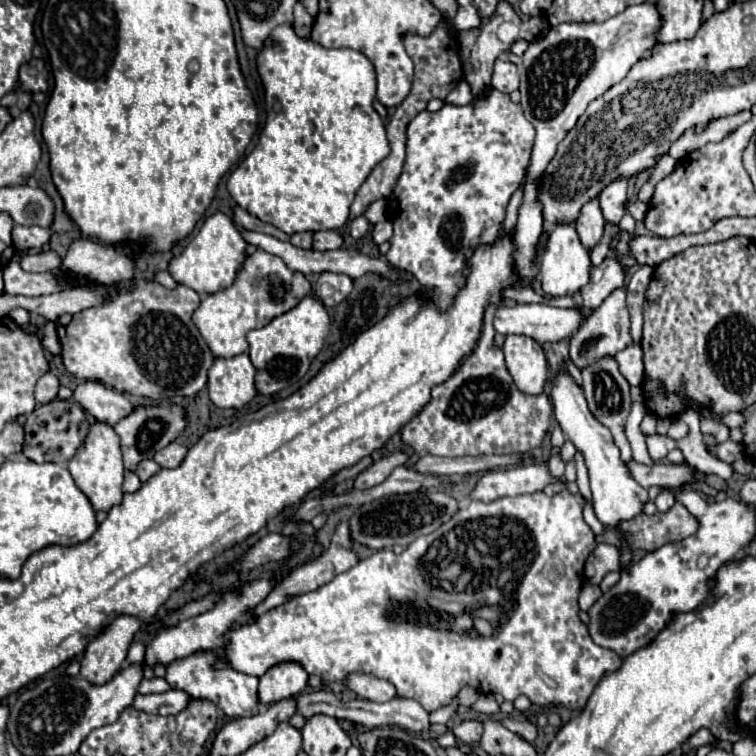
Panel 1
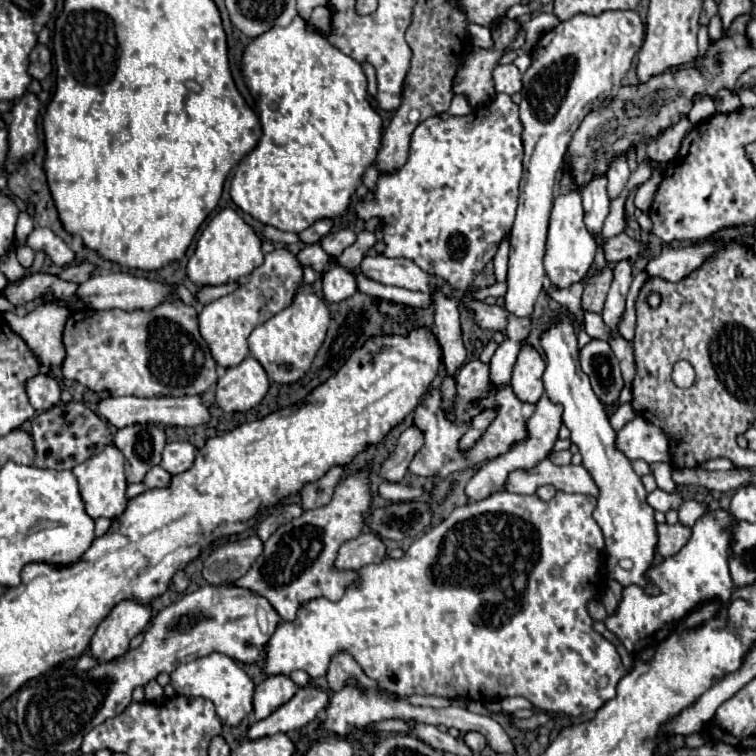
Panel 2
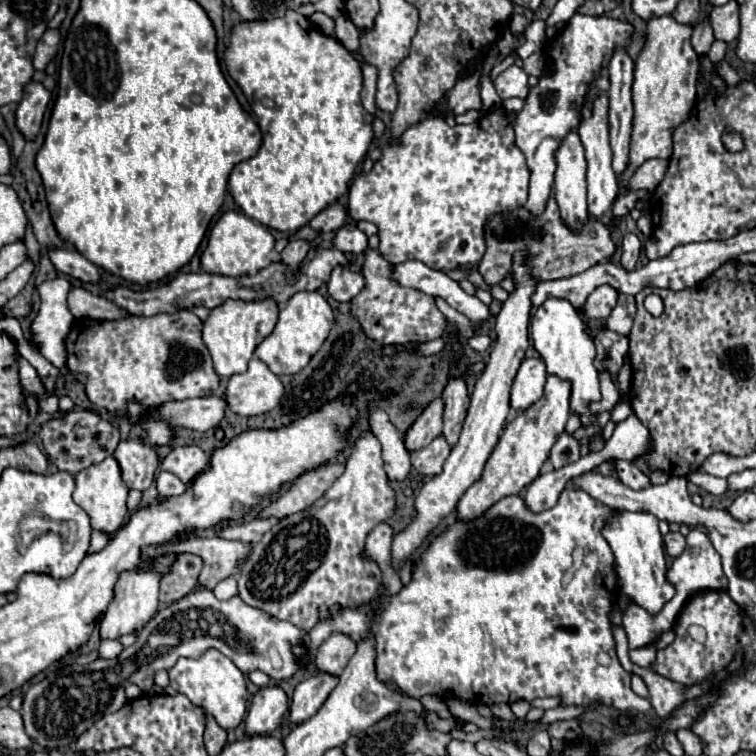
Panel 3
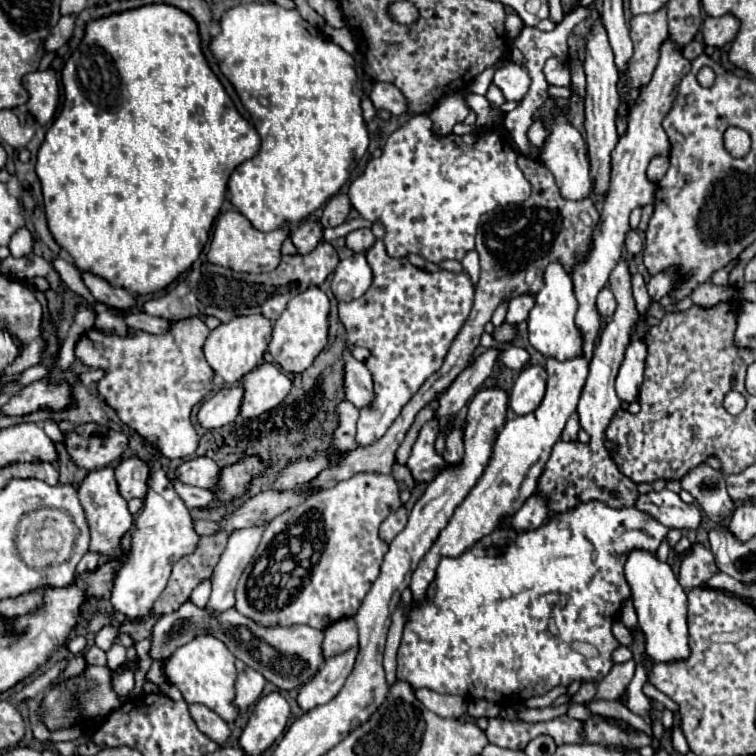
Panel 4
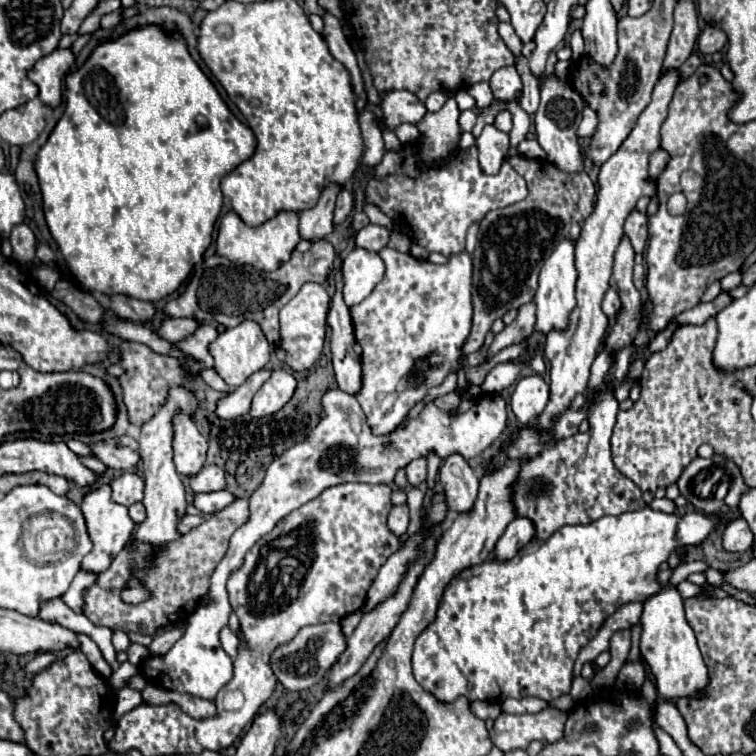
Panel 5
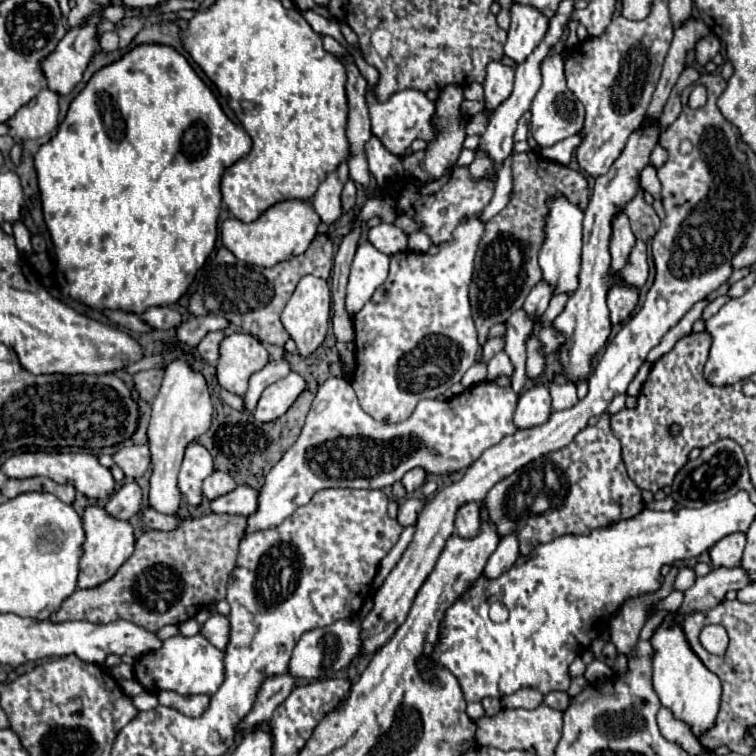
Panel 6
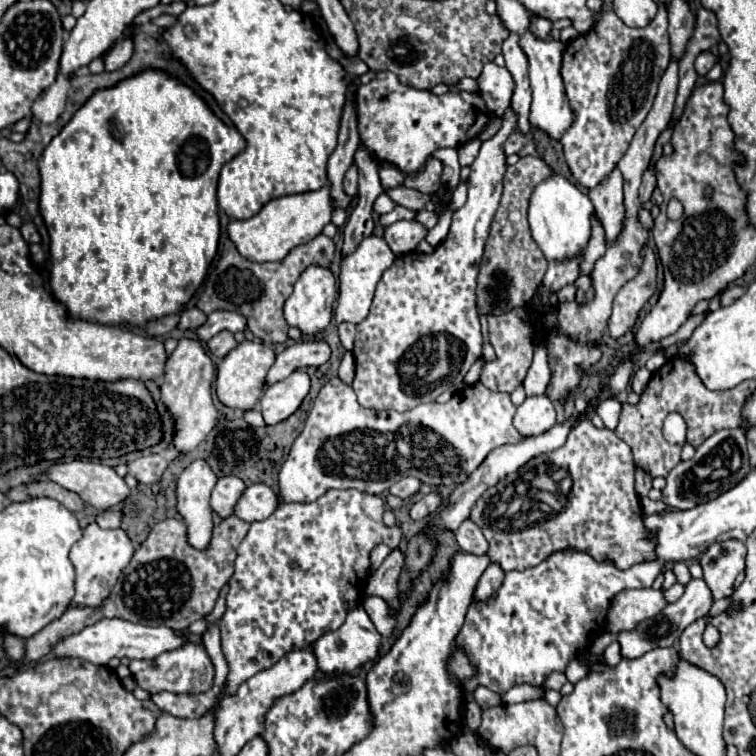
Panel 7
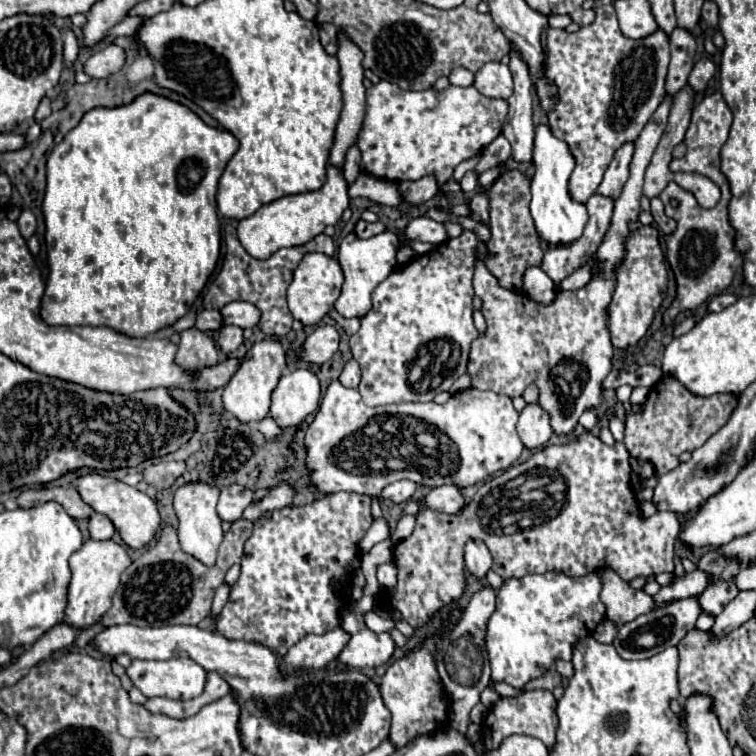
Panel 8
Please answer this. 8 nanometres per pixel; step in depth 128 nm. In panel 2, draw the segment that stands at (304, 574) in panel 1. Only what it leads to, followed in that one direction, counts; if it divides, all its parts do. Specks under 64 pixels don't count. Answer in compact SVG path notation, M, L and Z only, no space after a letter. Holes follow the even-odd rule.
M362 532L358 538L352 538L340 546L334 566L338 570L358 570L370 562L380 562L384 556L384 542L376 534Z

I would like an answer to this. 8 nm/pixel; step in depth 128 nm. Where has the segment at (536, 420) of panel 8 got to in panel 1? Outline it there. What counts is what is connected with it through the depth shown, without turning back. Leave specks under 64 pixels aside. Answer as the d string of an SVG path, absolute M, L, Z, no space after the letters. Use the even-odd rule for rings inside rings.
M512 334L506 336L502 350L516 386L526 394L542 394L548 380L548 362L542 346L530 336Z

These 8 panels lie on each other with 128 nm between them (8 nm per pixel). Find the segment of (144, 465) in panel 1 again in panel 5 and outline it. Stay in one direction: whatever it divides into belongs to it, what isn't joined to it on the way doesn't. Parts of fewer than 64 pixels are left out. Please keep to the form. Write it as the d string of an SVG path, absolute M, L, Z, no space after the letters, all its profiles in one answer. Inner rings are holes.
M218 490L218 492L204 492L204 494L194 494L194 506L202 514L214 514L222 508L226 508L230 502L234 502L234 496L228 490Z

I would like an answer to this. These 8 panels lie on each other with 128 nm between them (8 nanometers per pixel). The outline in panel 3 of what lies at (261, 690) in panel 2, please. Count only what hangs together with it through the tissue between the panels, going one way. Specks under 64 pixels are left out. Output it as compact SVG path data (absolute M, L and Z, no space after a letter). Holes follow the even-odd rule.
M264 686L260 688L252 702L246 716L246 734L264 734L276 730L288 712L288 696L280 686Z

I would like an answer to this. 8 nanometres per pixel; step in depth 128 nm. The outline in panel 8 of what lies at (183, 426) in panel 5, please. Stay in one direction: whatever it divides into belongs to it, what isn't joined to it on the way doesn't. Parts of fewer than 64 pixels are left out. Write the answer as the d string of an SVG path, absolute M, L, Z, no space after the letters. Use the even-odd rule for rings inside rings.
M186 482L184 486L180 486L174 494L174 510L178 516L178 538L180 538L180 546L186 554L192 554L194 558L198 558L200 562L204 562L206 566L212 566L216 562L216 554L218 554L218 546L222 542L222 520L216 514L216 502L218 502L218 488L208 484L208 482Z

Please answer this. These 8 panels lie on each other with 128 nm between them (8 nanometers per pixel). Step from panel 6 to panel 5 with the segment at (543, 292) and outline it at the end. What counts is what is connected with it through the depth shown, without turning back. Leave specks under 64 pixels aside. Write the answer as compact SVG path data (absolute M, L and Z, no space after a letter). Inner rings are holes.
M528 302L526 306L522 306L518 310L518 316L512 324L508 324L500 334L494 336L494 342L488 346L488 356L484 358L484 362L492 360L496 352L500 352L506 346L518 344L524 338L528 338L534 332L534 318L536 318L536 310L534 310L534 302Z

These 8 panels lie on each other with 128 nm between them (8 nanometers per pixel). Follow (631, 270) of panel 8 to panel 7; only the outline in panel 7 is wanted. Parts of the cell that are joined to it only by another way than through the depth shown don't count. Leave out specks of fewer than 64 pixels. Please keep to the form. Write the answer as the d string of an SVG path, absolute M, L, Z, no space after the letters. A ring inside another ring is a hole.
M646 246L644 250L644 264L636 278L626 282L620 292L614 298L612 314L608 318L608 332L612 338L620 338L626 334L638 318L638 312L642 310L644 302L654 294L656 288L656 256Z

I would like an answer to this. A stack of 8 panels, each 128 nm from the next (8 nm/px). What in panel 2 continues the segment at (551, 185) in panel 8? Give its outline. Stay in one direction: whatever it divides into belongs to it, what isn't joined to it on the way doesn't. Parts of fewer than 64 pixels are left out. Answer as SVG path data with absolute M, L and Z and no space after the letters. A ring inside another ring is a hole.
M562 316L558 324L540 338L540 344L546 352L546 396L562 406L562 424L572 432L570 440L578 446L578 452L582 454L582 466L588 470L598 488L594 520L604 532L610 578L618 580L622 586L638 584L646 586L650 594L658 594L658 590L654 590L654 586L646 582L646 570L652 566L654 546L658 542L654 510L646 502L648 492L642 486L640 476L632 470L626 454L616 448L616 432L612 430L602 404L592 392L590 380L578 366L578 342L572 330L572 322Z

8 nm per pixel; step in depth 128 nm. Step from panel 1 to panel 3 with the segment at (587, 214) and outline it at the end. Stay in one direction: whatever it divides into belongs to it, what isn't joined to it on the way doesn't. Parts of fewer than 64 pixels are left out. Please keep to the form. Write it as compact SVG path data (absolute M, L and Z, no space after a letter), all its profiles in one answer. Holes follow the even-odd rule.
M604 68L600 72L600 78L594 82L594 88L598 90L598 96L592 104L592 118L588 120L582 120L582 124L578 126L578 134L580 134L580 140L582 140L582 146L586 150L586 162L588 162L588 170L586 170L586 182L588 182L588 214L590 218L598 220L606 214L612 212L612 206L614 206L614 200L618 196L618 178L610 166L612 162L612 150L610 150L610 130L608 130L608 88L610 88L610 82L608 82L608 70Z

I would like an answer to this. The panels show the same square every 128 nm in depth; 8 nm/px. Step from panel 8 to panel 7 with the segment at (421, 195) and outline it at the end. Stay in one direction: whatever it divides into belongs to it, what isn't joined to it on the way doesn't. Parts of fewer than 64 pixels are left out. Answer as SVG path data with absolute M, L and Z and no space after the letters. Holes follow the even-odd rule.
M428 158L426 166L420 172L408 174L404 180L404 186L414 188L418 192L436 192L442 184L440 184L440 176L442 176L442 162L438 158Z

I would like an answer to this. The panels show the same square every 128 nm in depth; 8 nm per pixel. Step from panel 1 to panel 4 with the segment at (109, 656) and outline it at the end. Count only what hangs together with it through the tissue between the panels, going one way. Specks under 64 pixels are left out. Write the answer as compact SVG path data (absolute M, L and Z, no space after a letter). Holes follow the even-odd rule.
M152 458L152 476L150 476L150 490L144 500L144 508L136 518L136 534L130 544L130 556L126 558L124 566L120 568L110 604L114 612L122 612L128 618L142 618L148 614L166 586L168 572L176 558L192 554L198 548L200 536L192 526L192 518L184 502L174 494L170 486L170 478L162 470L160 462ZM206 578L202 584L199 584L191 593L190 599L196 606L206 606L208 598L210 598L210 582L212 578Z

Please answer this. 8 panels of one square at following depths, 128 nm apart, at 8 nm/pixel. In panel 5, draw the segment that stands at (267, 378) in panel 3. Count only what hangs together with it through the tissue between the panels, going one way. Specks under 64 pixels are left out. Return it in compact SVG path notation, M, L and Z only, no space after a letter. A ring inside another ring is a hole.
M272 370L270 378L262 384L262 388L256 392L250 408L250 416L262 418L278 412L294 394L296 390L296 378L286 370Z

